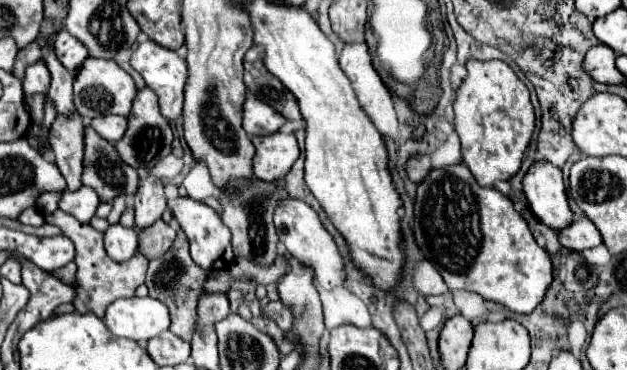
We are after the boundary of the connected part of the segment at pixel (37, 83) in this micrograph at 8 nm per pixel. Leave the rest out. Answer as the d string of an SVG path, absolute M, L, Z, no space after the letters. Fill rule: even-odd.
M39 60L33 66L29 66L25 70L25 78L23 78L23 92L25 96L33 96L33 94L45 94L49 90L49 70L47 66Z

